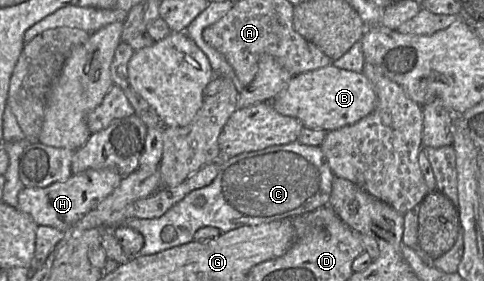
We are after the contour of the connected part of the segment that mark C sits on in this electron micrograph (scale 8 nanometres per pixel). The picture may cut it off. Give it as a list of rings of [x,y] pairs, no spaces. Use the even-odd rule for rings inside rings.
[[[300,142],[275,145],[262,150],[241,153],[231,158],[222,158],[219,164],[218,174],[209,185],[191,191],[161,217],[132,218],[123,224],[143,235],[144,245],[138,255],[151,255],[189,243],[193,240],[194,233],[205,226],[216,227],[222,233],[226,233],[241,226],[259,225],[287,217],[296,217],[329,204],[335,176],[320,146],[309,146]]]

